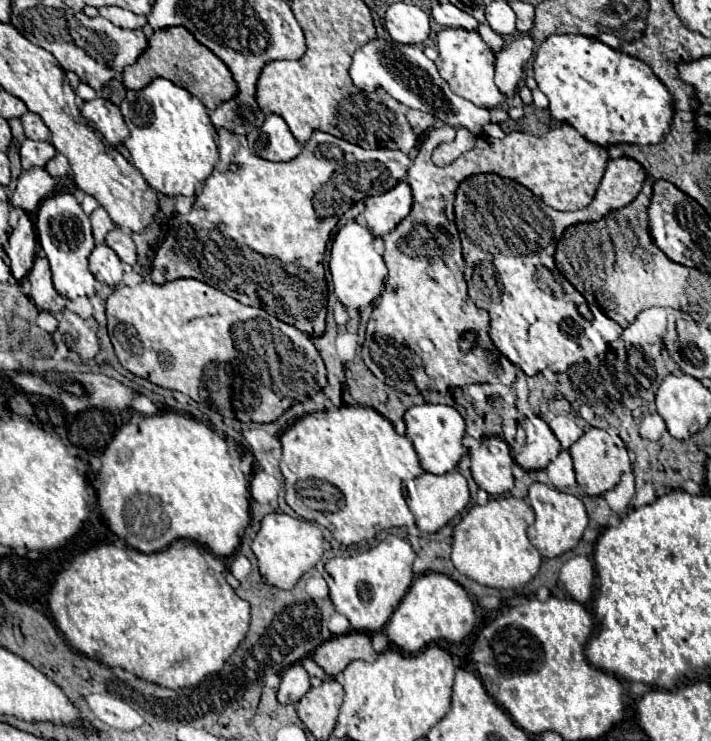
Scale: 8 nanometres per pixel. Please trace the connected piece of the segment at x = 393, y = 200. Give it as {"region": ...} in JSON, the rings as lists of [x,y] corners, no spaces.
{"region":[[[401,180],[393,190],[365,200],[365,226],[373,236],[389,234],[411,212],[411,188]]]}

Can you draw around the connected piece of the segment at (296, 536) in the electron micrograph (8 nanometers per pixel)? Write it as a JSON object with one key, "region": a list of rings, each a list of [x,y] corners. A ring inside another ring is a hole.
{"region":[[[273,512],[261,520],[261,530],[257,532],[251,548],[257,556],[261,576],[271,586],[281,588],[281,590],[289,590],[297,584],[297,580],[307,570],[311,570],[321,560],[321,556],[325,552],[323,542],[325,542],[323,532],[317,522],[299,520],[299,518],[293,518],[283,512]]]}

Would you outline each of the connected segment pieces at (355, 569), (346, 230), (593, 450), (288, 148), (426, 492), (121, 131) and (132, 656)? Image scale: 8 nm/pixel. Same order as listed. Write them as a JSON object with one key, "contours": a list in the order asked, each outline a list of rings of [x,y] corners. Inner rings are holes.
{"contours":[[[[387,536],[383,542],[363,554],[349,558],[331,558],[325,564],[323,576],[329,584],[329,595],[331,602],[335,604],[335,610],[349,618],[353,630],[383,630],[385,622],[397,608],[397,602],[401,602],[413,582],[413,560],[415,552],[411,544],[397,536]]],[[[349,222],[337,232],[331,248],[329,270],[333,276],[335,296],[347,310],[361,310],[363,306],[369,306],[375,298],[379,298],[379,292],[387,276],[385,262],[373,248],[373,236],[367,228],[359,226],[357,222]]],[[[587,426],[585,434],[569,448],[573,464],[575,464],[575,474],[577,474],[577,484],[589,494],[589,496],[601,496],[607,490],[615,488],[621,474],[631,470],[631,462],[627,456],[627,448],[619,436],[611,436],[607,430]]],[[[277,114],[267,116],[263,126],[251,130],[247,138],[251,152],[271,162],[289,162],[301,152],[301,144],[293,138],[287,122]]],[[[451,470],[443,476],[425,472],[419,478],[405,482],[405,494],[407,494],[407,504],[409,504],[411,512],[415,514],[415,522],[419,526],[419,530],[425,534],[433,534],[433,532],[441,530],[449,520],[453,520],[457,514],[461,514],[469,504],[467,480],[457,470]]],[[[95,98],[87,100],[81,108],[83,116],[95,124],[95,128],[111,142],[123,142],[129,136],[129,128],[123,120],[123,114],[119,106],[115,106],[111,100],[105,98]]],[[[177,540],[173,542],[167,550],[163,552],[155,552],[155,554],[143,554],[135,548],[129,547],[123,543],[99,543],[99,546],[90,547],[83,554],[75,556],[67,568],[61,571],[61,574],[57,576],[53,588],[51,588],[51,594],[49,594],[49,606],[51,606],[51,612],[53,612],[53,618],[55,618],[55,624],[57,628],[65,634],[65,638],[79,650],[83,652],[85,656],[105,664],[105,666],[119,666],[123,670],[129,670],[133,674],[137,674],[141,680],[147,680],[147,682],[155,682],[159,686],[165,686],[165,688],[185,688],[185,686],[195,686],[199,682],[203,682],[207,676],[211,674],[217,674],[223,670],[225,662],[233,656],[233,652],[239,648],[239,644],[245,640],[247,632],[249,632],[249,618],[251,618],[251,606],[247,600],[239,598],[235,594],[235,590],[227,584],[225,580],[225,566],[223,562],[211,554],[211,550],[207,550],[205,546],[193,542],[193,540]]]]}

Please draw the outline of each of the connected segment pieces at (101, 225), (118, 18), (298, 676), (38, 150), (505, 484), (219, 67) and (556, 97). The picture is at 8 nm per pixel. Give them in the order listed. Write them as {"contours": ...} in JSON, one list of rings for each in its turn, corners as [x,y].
{"contours":[[[[95,208],[93,214],[89,216],[91,218],[91,224],[93,224],[93,236],[95,236],[95,242],[101,244],[107,236],[107,232],[111,228],[115,228],[115,222],[109,218],[109,214],[103,210],[103,208]]],[[[103,6],[99,8],[99,14],[121,28],[139,28],[141,26],[139,22],[143,22],[143,26],[147,24],[145,16],[135,16],[131,10],[125,10],[119,6]]],[[[301,664],[291,666],[281,674],[281,684],[277,690],[277,702],[279,704],[297,704],[301,696],[311,688],[309,674]]],[[[25,140],[21,144],[21,164],[27,170],[29,166],[45,166],[57,150],[49,142],[39,142],[39,140]]],[[[489,436],[483,438],[477,450],[469,450],[471,474],[479,488],[491,496],[507,494],[513,488],[513,458],[505,440]]],[[[183,26],[153,32],[153,36],[149,36],[149,48],[145,50],[145,54],[133,66],[127,66],[123,72],[123,84],[129,90],[143,90],[155,78],[171,80],[175,86],[189,90],[209,110],[215,110],[219,104],[239,94],[239,86],[225,62],[219,60],[209,48],[199,44],[193,34],[189,34],[189,30],[185,30]]],[[[555,34],[549,36],[539,48],[535,56],[535,80],[539,88],[549,98],[551,116],[559,122],[571,124],[583,138],[599,146],[613,146],[613,144],[653,144],[661,142],[661,138],[669,132],[669,122],[673,118],[673,100],[667,92],[665,84],[651,72],[647,64],[641,60],[623,54],[605,46],[599,40],[591,40],[589,36],[581,34]]]]}

